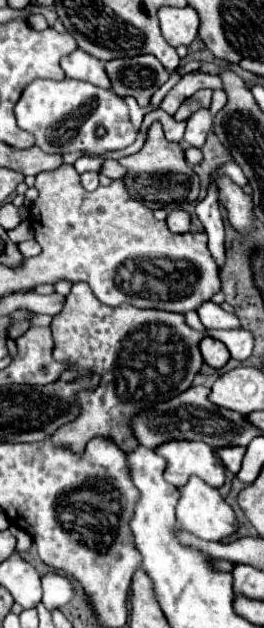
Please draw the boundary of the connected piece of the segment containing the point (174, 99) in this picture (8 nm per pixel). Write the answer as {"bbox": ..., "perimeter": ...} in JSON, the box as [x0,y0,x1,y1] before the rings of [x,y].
{"bbox":[160,71,222,115],"perimeter":[[[200,71],[186,73],[186,75],[168,91],[168,95],[164,97],[164,101],[162,101],[160,107],[162,107],[168,115],[174,115],[176,109],[182,105],[184,99],[188,99],[190,95],[194,95],[198,89],[204,89],[204,87],[222,89],[222,81],[220,81],[218,75],[206,75],[206,73],[200,73]]]}

